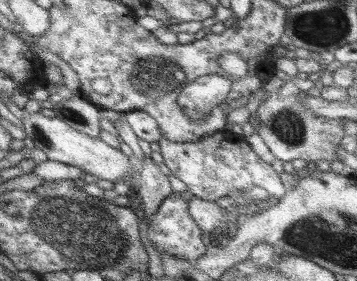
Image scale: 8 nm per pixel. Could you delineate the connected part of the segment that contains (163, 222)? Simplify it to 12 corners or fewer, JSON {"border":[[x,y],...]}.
{"border":[[179,193],[162,200],[146,237],[161,255],[195,262],[204,234]]}

